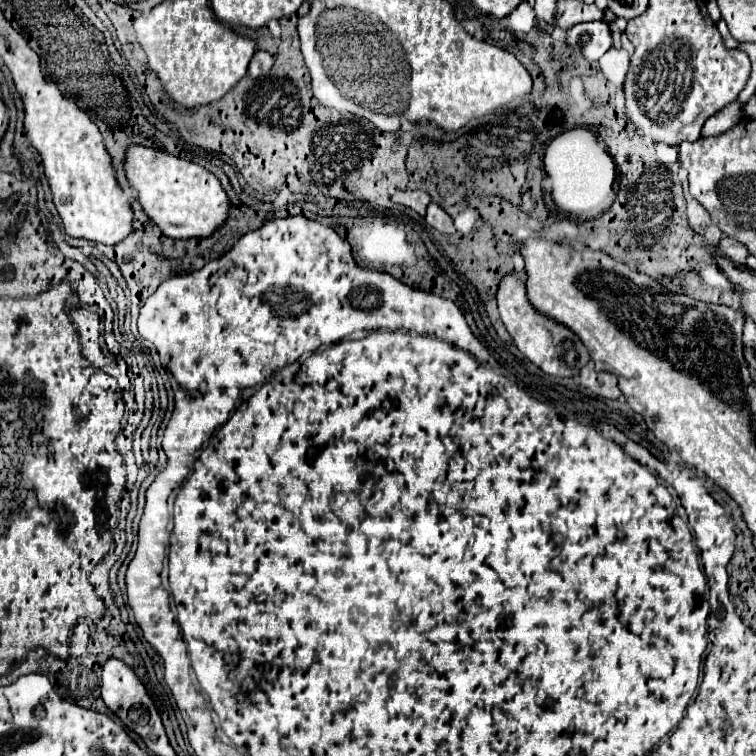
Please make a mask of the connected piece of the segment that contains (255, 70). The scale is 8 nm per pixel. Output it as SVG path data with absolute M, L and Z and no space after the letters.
M258 50L252 60L250 60L250 68L248 68L248 74L252 78L258 78L258 76L264 76L268 74L268 70L272 68L272 62L274 62L274 56L264 52L264 50Z

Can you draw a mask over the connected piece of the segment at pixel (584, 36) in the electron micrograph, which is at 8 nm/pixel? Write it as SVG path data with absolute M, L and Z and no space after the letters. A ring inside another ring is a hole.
M606 20L576 24L568 30L568 46L588 60L598 60L612 48L612 32Z

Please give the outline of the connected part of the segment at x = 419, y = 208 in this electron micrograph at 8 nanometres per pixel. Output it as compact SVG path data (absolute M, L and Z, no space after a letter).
M396 190L396 194L392 196L392 202L408 206L408 208L416 210L420 216L426 216L430 196L426 192L422 192L422 190Z

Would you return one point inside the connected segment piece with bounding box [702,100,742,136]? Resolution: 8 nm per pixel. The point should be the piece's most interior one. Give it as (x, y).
(727, 117)

